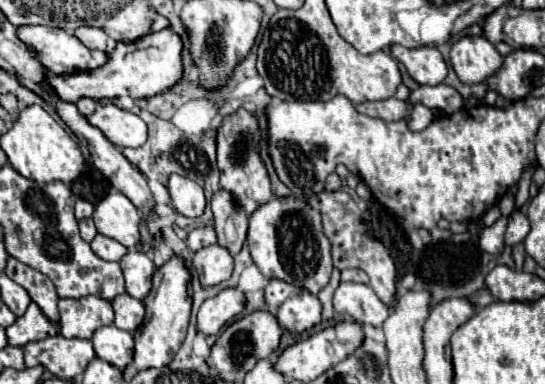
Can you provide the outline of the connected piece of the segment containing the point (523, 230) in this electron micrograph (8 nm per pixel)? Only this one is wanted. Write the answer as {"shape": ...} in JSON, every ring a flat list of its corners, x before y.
{"shape":[[521,210,511,212,509,216,509,226,505,232,505,246,515,246,519,242,525,240,525,236,529,234,529,220]]}

